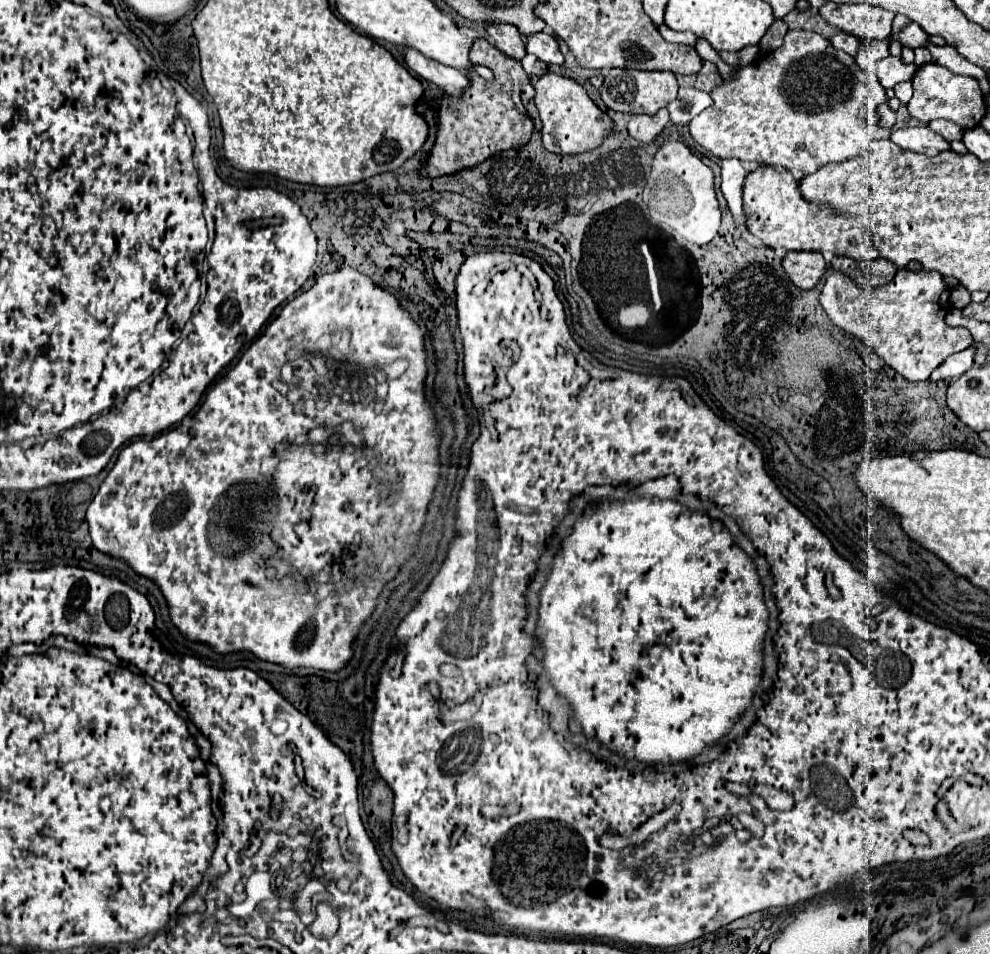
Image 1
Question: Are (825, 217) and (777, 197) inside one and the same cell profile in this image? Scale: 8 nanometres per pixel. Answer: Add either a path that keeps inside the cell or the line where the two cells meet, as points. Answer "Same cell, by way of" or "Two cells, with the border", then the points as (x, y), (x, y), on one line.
Same cell, by way of (776, 209)

